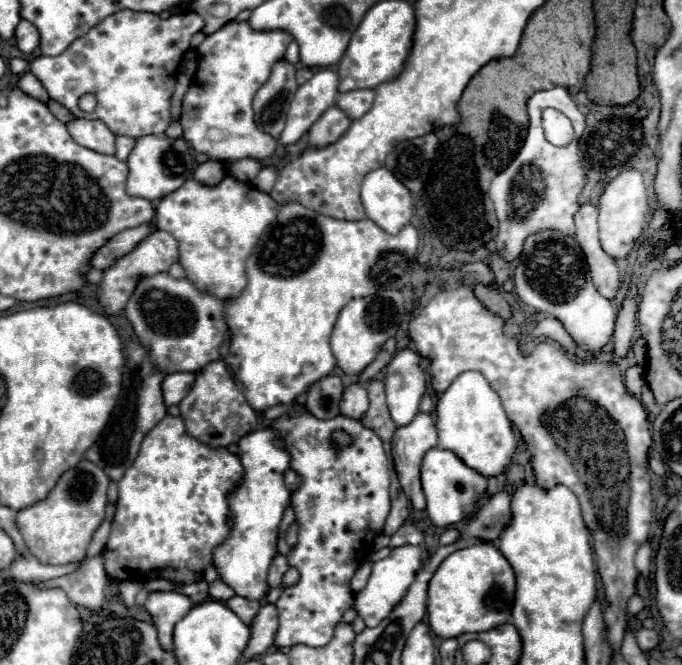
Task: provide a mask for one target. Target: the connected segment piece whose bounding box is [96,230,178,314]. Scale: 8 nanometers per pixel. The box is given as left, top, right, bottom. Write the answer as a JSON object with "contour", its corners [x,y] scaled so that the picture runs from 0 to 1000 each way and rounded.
{"contour":[[[226,346],[220,349],[191,382],[179,385],[176,391],[170,391],[161,403],[152,406],[150,421],[144,427],[144,454],[150,457],[150,463],[155,466],[155,472],[173,472],[176,466],[182,466],[191,442],[199,433],[199,424],[205,415],[226,415],[232,409],[243,409],[255,394],[261,391],[261,364],[240,346]]]}

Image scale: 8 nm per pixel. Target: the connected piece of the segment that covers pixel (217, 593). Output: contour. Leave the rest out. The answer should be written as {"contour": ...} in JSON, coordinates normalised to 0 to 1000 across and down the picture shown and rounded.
{"contour":[[[317,872],[317,875],[311,875],[311,878],[308,878],[308,896],[311,896],[314,902],[331,905],[331,902],[337,902],[337,899],[343,896],[343,887],[340,887],[340,884],[334,884],[326,872]]]}

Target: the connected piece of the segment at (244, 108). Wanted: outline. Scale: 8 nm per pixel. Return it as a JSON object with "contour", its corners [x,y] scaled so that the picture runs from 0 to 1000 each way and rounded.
{"contour":[[[334,33],[328,42],[302,54],[290,69],[290,102],[282,129],[270,144],[264,186],[270,208],[287,229],[305,232],[317,244],[346,244],[355,238],[393,238],[402,232],[405,211],[381,198],[372,186],[370,144],[399,108],[405,90],[416,87],[419,69],[428,63],[425,48],[387,45],[378,48],[361,33]]]}

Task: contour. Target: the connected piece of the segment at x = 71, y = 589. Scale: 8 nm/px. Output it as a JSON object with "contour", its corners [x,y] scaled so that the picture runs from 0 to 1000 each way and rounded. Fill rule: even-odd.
{"contour":[[[126,836],[120,851],[111,854],[109,860],[88,869],[76,869],[73,875],[62,875],[62,881],[91,884],[109,908],[123,911],[129,917],[150,914],[158,878],[161,872],[155,866],[150,836]]]}

